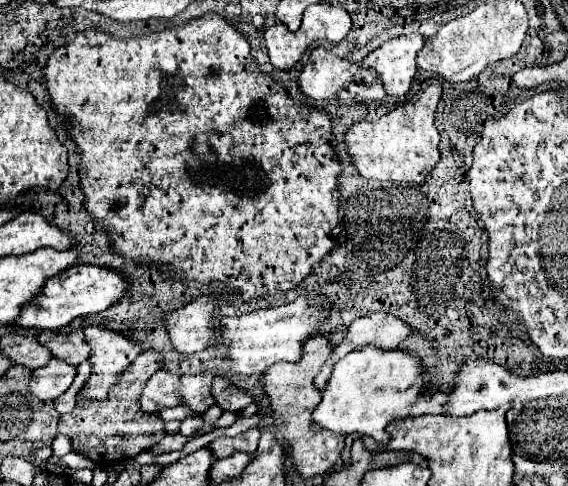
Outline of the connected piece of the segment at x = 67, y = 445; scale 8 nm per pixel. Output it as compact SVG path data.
M56 434L56 438L52 440L52 454L62 458L64 454L72 452L72 442L68 436L62 436L62 434Z

